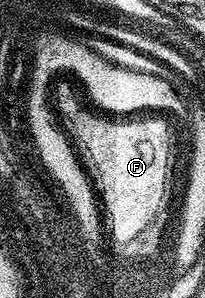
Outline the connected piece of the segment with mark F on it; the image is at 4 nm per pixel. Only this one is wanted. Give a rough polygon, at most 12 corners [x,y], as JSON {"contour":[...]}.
{"contour":[[68,87],[54,107],[112,240],[160,204],[162,117],[87,111]]}

